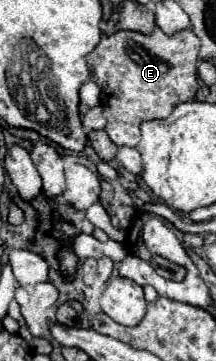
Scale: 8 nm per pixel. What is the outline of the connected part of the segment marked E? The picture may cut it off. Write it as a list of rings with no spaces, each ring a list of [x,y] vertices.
[[[156,28],[152,34],[132,32],[132,30],[120,30],[110,36],[104,36],[100,44],[88,54],[88,66],[92,68],[92,76],[96,78],[98,86],[102,88],[102,98],[106,102],[104,114],[108,118],[106,132],[112,138],[116,146],[130,146],[136,148],[140,142],[140,124],[146,120],[164,120],[170,116],[170,112],[186,102],[192,100],[198,92],[198,50],[200,40],[192,30],[182,30],[174,36],[166,36]]]

